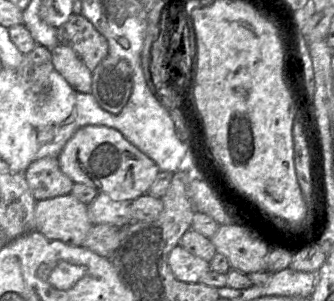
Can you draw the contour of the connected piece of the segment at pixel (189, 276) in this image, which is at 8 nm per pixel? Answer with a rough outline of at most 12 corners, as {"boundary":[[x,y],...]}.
{"boundary":[[180,244],[168,264],[178,280],[199,282],[210,262]]}

